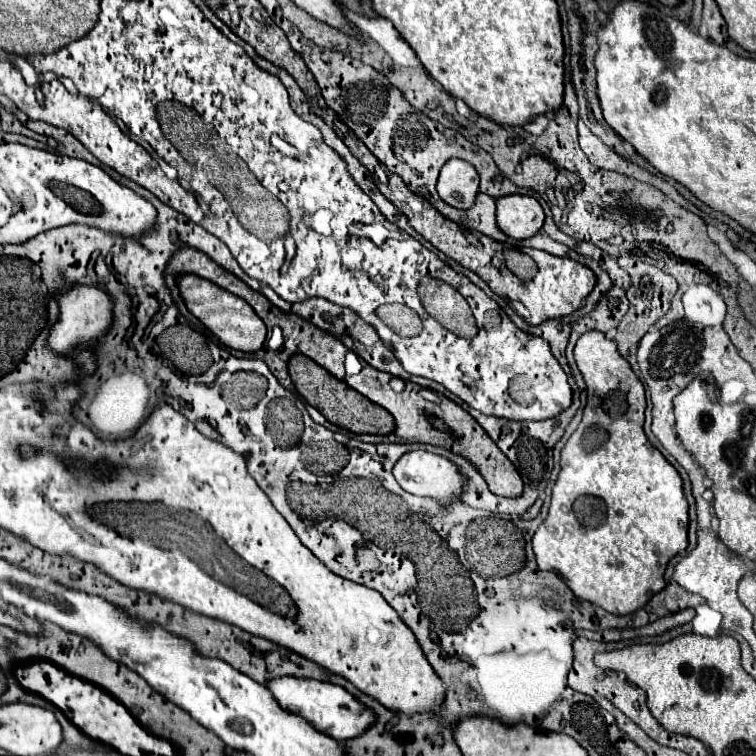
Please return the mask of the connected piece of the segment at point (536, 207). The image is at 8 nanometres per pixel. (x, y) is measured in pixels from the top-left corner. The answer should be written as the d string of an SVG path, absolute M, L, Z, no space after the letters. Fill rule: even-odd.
M510 195L496 199L496 223L512 239L528 239L542 229L542 205L530 195Z

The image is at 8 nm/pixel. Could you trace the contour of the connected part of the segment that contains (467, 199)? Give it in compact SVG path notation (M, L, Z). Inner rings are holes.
M450 159L440 171L436 191L450 207L470 209L478 193L478 183L480 177L474 167L470 167L470 163L462 159Z

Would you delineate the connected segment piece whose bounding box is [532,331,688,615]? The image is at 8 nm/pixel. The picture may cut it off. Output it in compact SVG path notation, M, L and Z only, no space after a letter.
M588 331L578 339L578 343L574 347L574 359L576 359L576 365L578 365L584 381L586 381L588 403L584 407L584 415L582 415L582 421L580 421L578 429L572 433L572 437L568 439L566 447L562 449L562 461L560 461L562 469L560 469L560 475L558 475L556 485L552 489L550 513L548 513L548 519L534 533L532 549L534 549L534 557L536 557L538 567L562 575L566 579L568 587L572 589L572 593L578 599L590 601L592 605L602 607L602 609L606 609L608 613L614 613L614 615L630 615L630 613L642 609L650 601L652 595L656 595L658 591L662 591L666 587L664 571L666 571L668 561L676 553L680 553L680 551L684 551L688 547L688 503L686 503L684 493L682 493L682 479L680 479L678 471L664 459L664 455L656 447L650 445L650 441L644 435L644 429L642 429L642 425L644 425L644 409L646 409L644 387L638 381L638 377L634 375L634 371L630 369L628 361L618 355L616 343L606 339L604 333L600 333L600 331Z

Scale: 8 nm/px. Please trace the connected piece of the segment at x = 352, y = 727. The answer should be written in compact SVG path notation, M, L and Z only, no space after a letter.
M278 677L266 685L280 707L304 717L310 721L318 731L338 739L338 741L348 741L354 737L360 737L376 719L374 711L370 711L366 705L362 705L354 695L350 695L344 687L324 683L324 681L314 681L314 679L296 679L296 677Z

